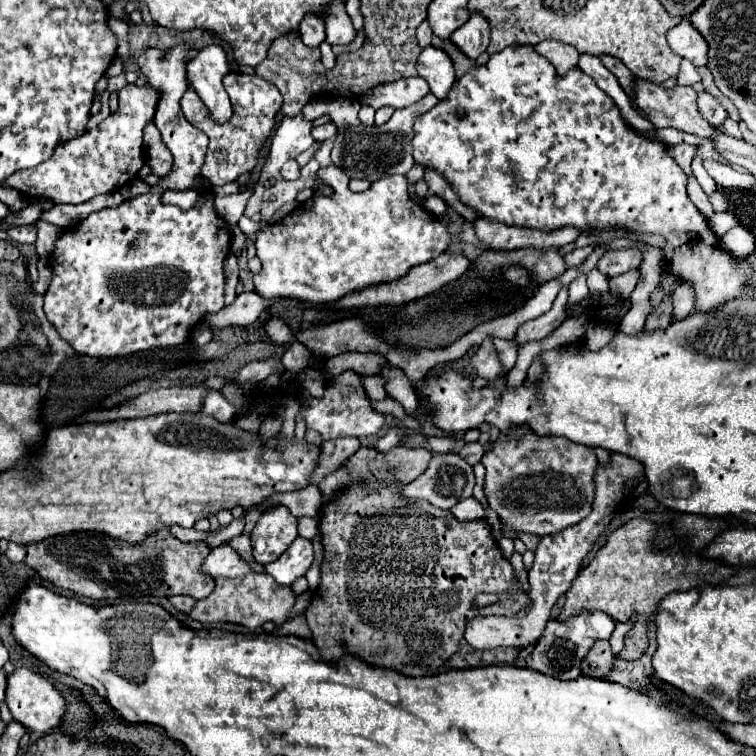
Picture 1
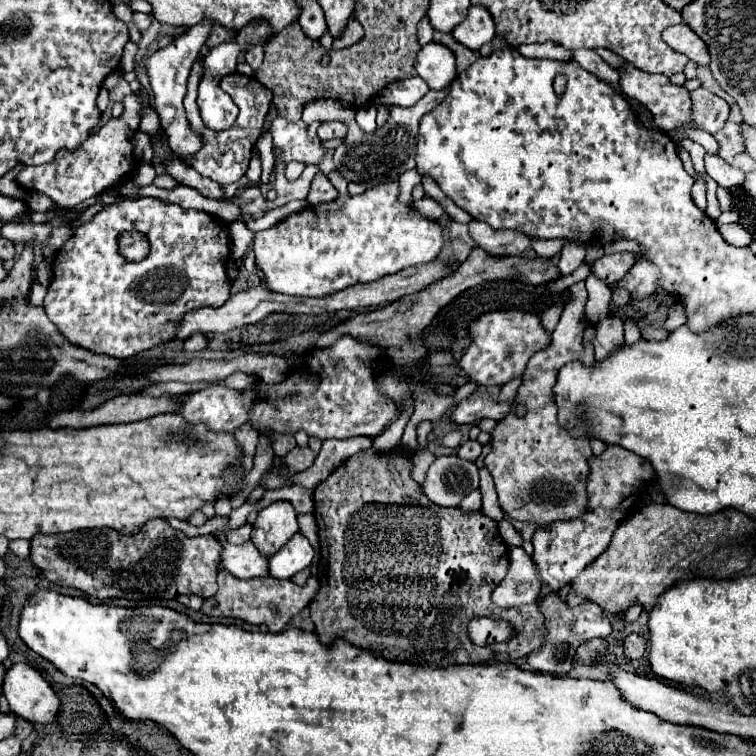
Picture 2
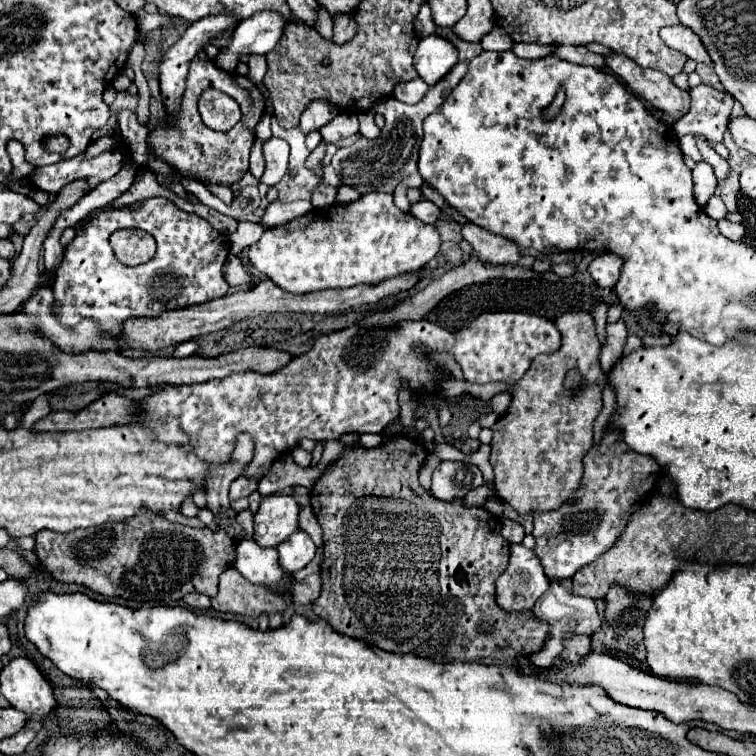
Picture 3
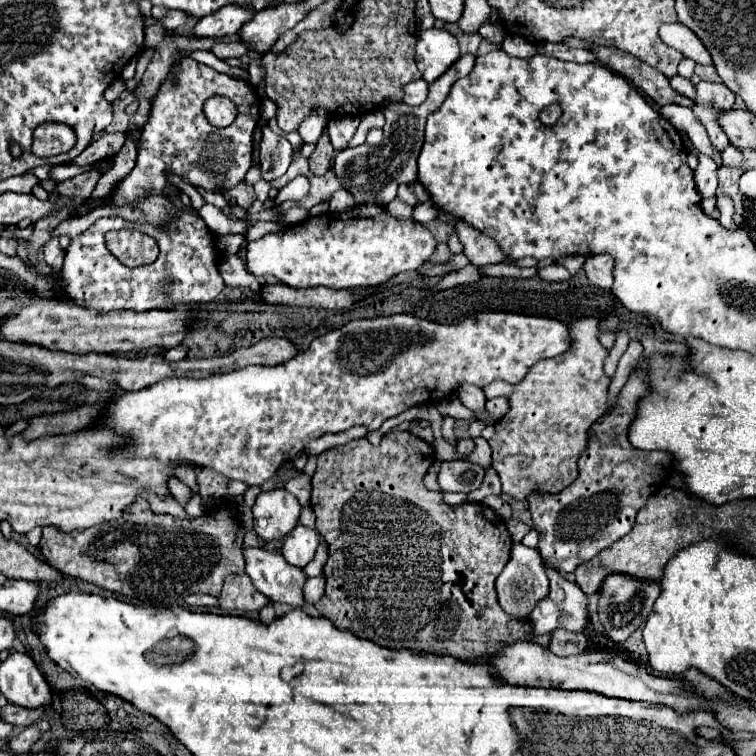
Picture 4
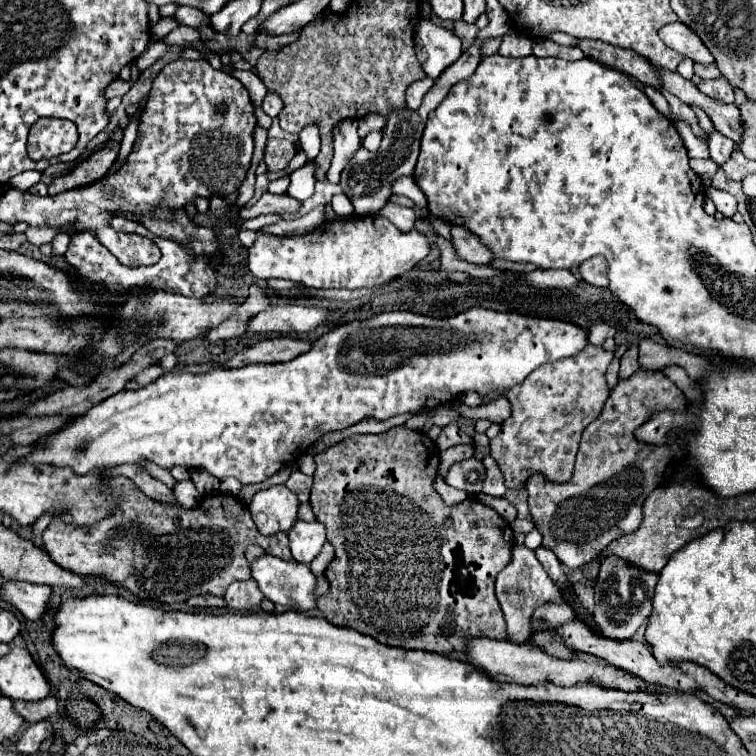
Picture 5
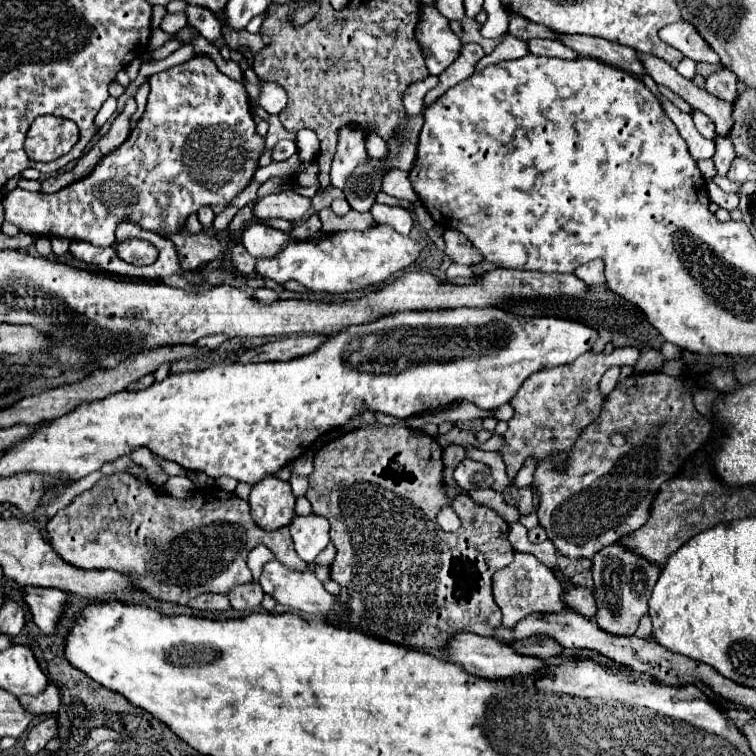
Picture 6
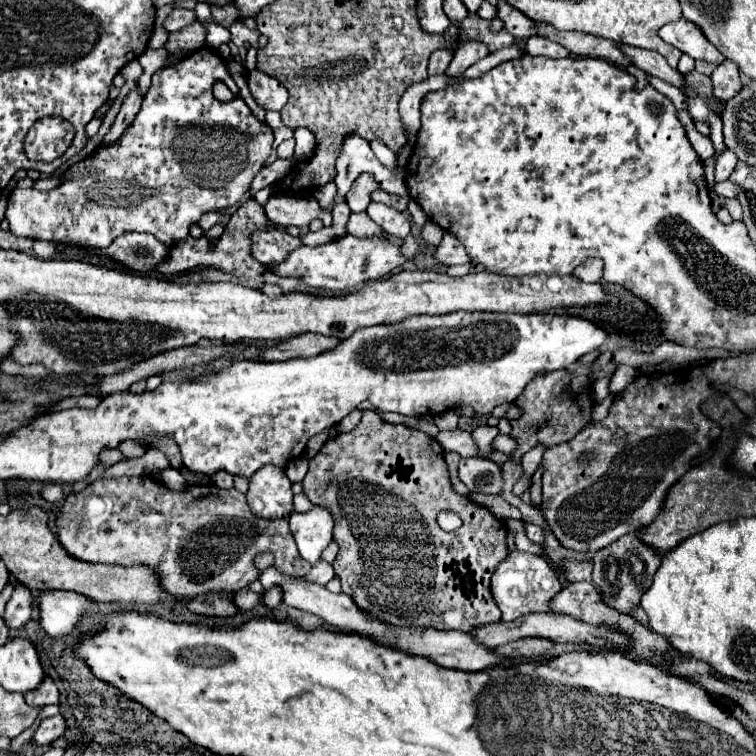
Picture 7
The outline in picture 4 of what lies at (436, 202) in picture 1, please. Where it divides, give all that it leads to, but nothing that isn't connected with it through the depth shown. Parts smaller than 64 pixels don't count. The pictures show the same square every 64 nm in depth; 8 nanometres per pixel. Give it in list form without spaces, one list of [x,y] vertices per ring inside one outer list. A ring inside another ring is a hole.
[[[428,200],[428,202],[424,202],[424,204],[418,204],[416,208],[414,208],[414,220],[418,220],[418,222],[430,222],[430,220],[434,220],[436,218],[436,208],[432,206],[432,202]]]

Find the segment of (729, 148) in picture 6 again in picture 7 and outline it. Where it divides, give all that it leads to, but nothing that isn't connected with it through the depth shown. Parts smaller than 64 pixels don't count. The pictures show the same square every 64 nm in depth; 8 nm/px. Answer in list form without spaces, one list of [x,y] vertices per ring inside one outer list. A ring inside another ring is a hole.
[[[724,150],[724,152],[718,156],[718,162],[716,162],[716,182],[728,180],[728,176],[732,174],[736,162],[738,162],[736,154],[732,154],[730,150]]]

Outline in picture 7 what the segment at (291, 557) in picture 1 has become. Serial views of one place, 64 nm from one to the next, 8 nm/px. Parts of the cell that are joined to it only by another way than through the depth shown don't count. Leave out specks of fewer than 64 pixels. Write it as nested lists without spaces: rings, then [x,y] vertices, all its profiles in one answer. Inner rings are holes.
[[[312,506],[308,512],[290,514],[290,530],[298,544],[298,552],[310,564],[320,560],[324,548],[332,542],[332,514],[326,508]]]

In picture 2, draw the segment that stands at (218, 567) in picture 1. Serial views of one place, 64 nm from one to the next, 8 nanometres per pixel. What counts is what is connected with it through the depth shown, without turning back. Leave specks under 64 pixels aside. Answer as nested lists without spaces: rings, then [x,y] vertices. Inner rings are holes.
[[[248,540],[246,544],[234,546],[234,544],[222,544],[222,560],[220,568],[228,570],[230,574],[248,580],[248,578],[264,578],[270,576],[268,572],[268,556],[260,556],[260,550],[254,548],[254,544]]]

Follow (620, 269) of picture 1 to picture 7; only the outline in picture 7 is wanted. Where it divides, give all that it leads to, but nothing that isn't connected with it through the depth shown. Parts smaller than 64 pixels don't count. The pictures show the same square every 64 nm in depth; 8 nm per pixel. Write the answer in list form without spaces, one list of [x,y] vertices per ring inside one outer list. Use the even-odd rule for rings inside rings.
[[[588,258],[584,264],[580,264],[574,270],[574,276],[582,282],[600,282],[602,280],[602,260],[600,258]]]

